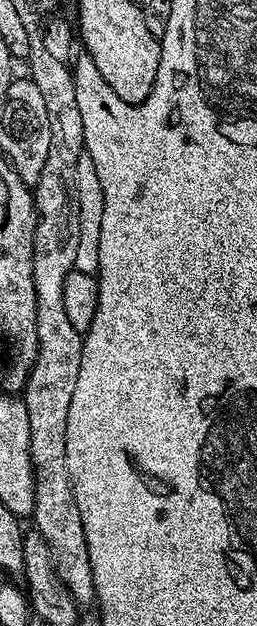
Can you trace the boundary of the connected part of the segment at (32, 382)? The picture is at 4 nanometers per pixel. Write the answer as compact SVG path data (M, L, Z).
M33 37L26 65L32 82L38 84L38 92L42 92L46 116L50 116L50 152L34 187L36 231L32 237L32 271L36 293L38 356L22 391L26 416L30 416L30 456L34 472L34 508L30 518L36 521L35 533L42 535L52 550L56 575L72 593L77 607L84 608L96 602L96 589L86 532L82 528L82 515L78 513L70 472L66 468L66 416L70 416L70 396L74 396L84 344L82 335L66 317L66 307L62 304L64 278L75 267L78 256L80 195L76 189L76 172L81 169L85 157L82 116L78 112L78 96L74 96L71 69L50 56L44 47L43 37Z

